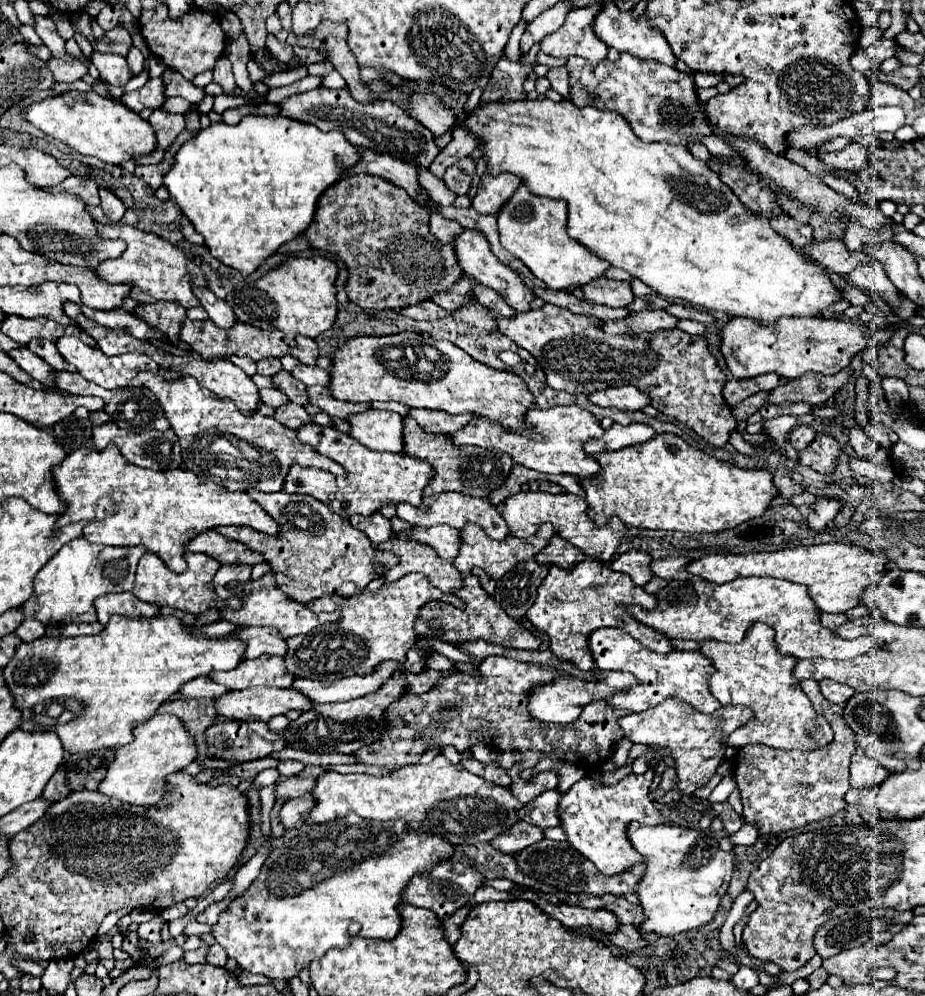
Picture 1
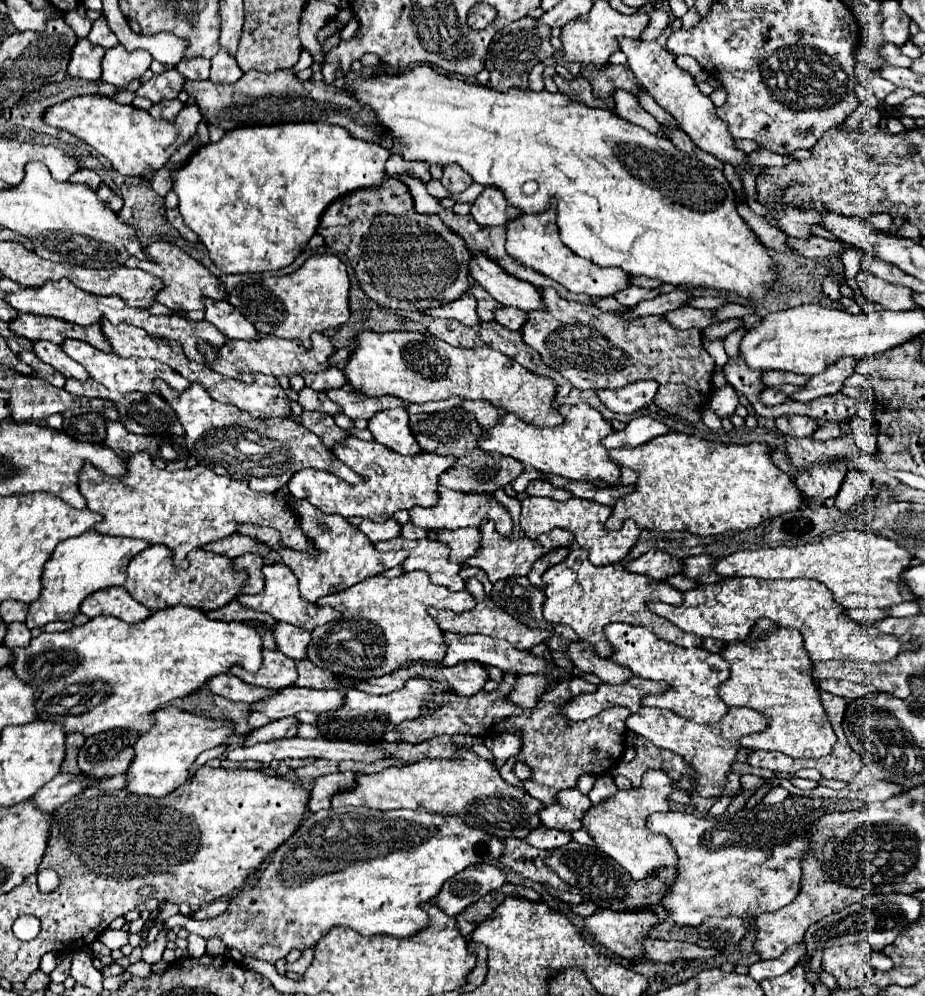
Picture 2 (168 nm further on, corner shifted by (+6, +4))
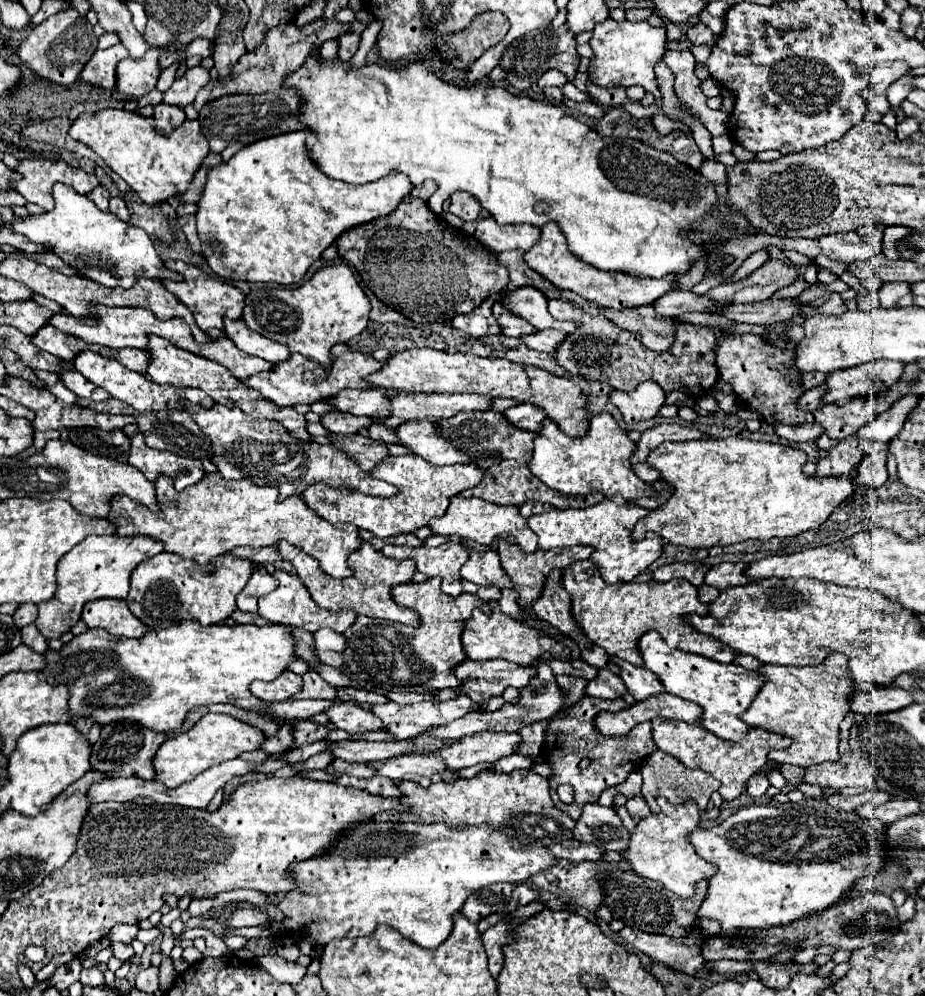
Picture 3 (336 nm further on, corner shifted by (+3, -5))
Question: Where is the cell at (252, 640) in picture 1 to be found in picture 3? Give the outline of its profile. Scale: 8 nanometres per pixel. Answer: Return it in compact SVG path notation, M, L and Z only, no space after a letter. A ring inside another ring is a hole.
M322 628L314 634L314 652L316 652L316 658L322 662L322 664L328 664L328 666L336 666L340 668L342 666L342 650L344 650L344 636L334 632L334 630L328 630L328 628Z

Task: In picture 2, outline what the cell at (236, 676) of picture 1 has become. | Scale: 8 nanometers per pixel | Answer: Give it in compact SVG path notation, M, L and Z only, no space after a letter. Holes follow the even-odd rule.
M265 651L265 661L257 673L245 673L245 669L233 669L235 677L245 683L261 685L267 689L291 687L297 681L297 669L293 659L285 657L279 651Z

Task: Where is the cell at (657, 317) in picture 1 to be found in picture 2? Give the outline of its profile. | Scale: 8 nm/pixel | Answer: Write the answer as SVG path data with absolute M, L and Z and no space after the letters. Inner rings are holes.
M681 307L681 309L675 309L671 313L665 313L667 321L677 327L677 329L691 329L691 327L699 327L699 329L705 329L713 317L715 317L715 311L713 309L695 309L695 307Z

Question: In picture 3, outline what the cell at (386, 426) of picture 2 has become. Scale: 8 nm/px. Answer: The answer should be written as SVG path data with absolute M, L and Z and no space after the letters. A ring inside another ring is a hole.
M404 422L396 430L398 444L412 450L412 454L428 460L434 466L444 464L466 464L472 462L472 456L456 450L434 426L434 422Z

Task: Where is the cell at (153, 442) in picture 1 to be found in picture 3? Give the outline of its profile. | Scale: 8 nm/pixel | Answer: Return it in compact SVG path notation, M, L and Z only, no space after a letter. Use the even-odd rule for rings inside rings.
M134 434L130 438L128 464L138 468L150 482L154 482L160 474L170 476L174 480L176 490L184 490L186 486L196 484L204 476L200 460L148 448L140 434Z

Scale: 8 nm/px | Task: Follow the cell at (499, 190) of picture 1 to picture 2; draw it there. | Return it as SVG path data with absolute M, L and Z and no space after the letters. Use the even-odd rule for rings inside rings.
M489 187L473 203L471 215L477 225L493 227L493 225L507 225L509 221L517 219L517 215L521 215L521 211L509 207L509 203L505 203L505 197L501 191Z

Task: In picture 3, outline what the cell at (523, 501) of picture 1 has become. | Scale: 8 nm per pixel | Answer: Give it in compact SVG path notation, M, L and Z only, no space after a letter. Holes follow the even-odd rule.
M606 498L590 508L568 508L568 510L550 510L544 514L536 514L528 518L530 530L538 536L538 546L542 550L568 548L576 544L588 544L594 548L590 560L596 568L600 568L604 582L630 582L634 576L644 572L660 554L662 542L658 536L646 536L642 542L634 542L630 532L634 524L646 516L648 510L638 508L636 504L628 504L622 498Z

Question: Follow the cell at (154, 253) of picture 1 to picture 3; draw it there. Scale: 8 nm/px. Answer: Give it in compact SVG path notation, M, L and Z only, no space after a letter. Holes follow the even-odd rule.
M168 260L168 262L164 262L164 266L168 270L184 276L182 282L162 280L162 284L164 284L164 288L168 288L172 294L176 294L176 298L180 298L188 306L188 310L194 314L194 320L196 320L200 330L210 330L210 328L222 330L222 316L228 316L228 318L234 318L234 320L242 316L244 294L236 286L232 286L228 282L222 282L222 280L216 280L216 278L210 278L200 268L190 266L186 262L180 262L180 260Z

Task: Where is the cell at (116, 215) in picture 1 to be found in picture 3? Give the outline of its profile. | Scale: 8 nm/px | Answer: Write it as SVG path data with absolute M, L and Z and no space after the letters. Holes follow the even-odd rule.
M110 198L110 212L116 214L118 218L122 218L124 222L128 222L128 208L122 198Z

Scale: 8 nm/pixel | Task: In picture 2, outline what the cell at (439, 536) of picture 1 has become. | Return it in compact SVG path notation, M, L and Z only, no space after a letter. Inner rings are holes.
M441 529L441 531L429 531L429 537L445 541L451 549L449 561L455 561L459 565L463 565L469 557L477 555L477 551L481 547L481 531L479 529L457 529L457 531Z

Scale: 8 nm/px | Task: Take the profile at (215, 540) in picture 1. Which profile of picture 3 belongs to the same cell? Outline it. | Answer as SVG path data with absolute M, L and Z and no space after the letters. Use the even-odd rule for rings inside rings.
M266 546L266 548L236 548L234 552L230 552L232 556L240 556L246 558L250 562L256 564L272 564L276 570L286 570L286 572L294 572L290 562L284 562L282 556L278 554L278 550L274 546Z

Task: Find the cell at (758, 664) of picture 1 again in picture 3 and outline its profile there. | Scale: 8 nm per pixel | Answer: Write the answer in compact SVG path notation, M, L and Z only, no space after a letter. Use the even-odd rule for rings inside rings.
M828 654L816 666L780 666L762 664L758 670L764 676L764 686L740 718L754 728L768 728L792 738L792 746L784 750L770 750L768 758L792 766L812 766L820 762L838 760L838 732L848 708L852 678L848 676L848 660L844 654Z

